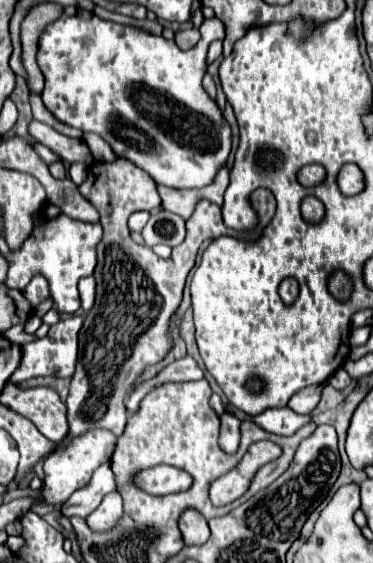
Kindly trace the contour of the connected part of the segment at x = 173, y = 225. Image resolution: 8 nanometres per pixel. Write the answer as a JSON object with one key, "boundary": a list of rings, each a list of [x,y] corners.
{"boundary":[[[163,209],[143,229],[143,239],[149,247],[153,247],[155,243],[175,247],[179,245],[179,241],[183,241],[183,235],[185,235],[185,221],[177,215],[163,215]]]}

